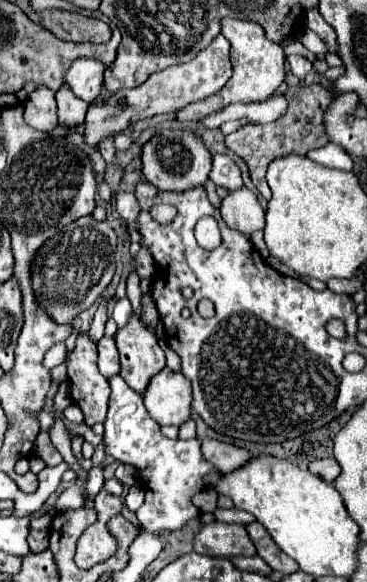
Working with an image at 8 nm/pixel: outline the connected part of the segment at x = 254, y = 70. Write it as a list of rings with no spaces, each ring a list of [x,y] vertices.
[[[223,18],[221,22],[223,30],[221,34],[231,42],[231,62],[233,62],[233,76],[229,82],[213,96],[189,104],[187,108],[181,108],[177,114],[179,122],[189,122],[189,120],[199,120],[211,112],[217,112],[229,104],[235,102],[261,102],[267,100],[285,80],[285,54],[283,48],[271,40],[265,38],[265,32],[259,24],[255,22],[243,22],[243,20],[233,20],[233,18]]]

